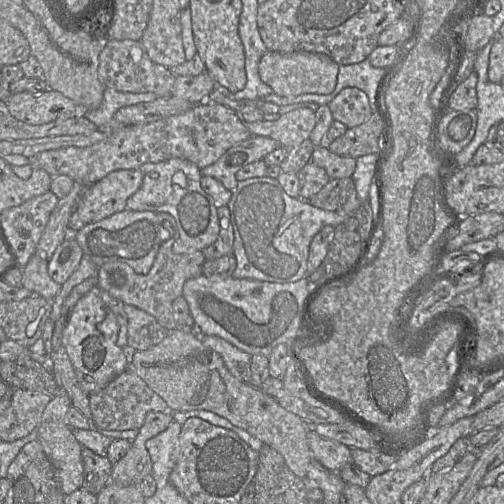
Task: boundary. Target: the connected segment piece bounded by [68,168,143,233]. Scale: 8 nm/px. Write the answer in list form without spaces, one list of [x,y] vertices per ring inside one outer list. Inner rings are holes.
[[[139,168],[121,169],[112,171],[103,179],[86,186],[70,216],[70,233],[126,209],[127,199],[140,188],[142,181],[143,173]]]

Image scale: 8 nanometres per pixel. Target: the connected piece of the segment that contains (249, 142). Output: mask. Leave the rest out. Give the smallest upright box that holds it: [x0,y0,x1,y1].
[201,135,280,191]

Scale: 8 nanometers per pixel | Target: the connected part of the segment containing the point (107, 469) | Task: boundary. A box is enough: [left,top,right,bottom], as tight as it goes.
[81,447,113,495]

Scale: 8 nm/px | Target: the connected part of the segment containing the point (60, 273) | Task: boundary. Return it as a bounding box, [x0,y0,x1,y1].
[48,236,84,285]

